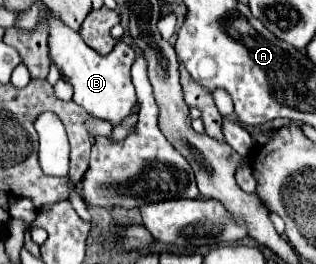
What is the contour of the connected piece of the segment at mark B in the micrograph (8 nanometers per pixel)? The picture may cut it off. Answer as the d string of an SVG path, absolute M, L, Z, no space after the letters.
M59 19L49 21L51 33L49 33L49 51L51 61L59 67L65 81L69 81L75 89L73 101L79 103L85 111L89 111L97 119L109 121L113 127L119 127L125 117L131 115L133 107L137 105L135 87L131 83L131 65L135 61L135 51L131 45L119 41L109 55L95 53L81 35L67 25L63 25Z

